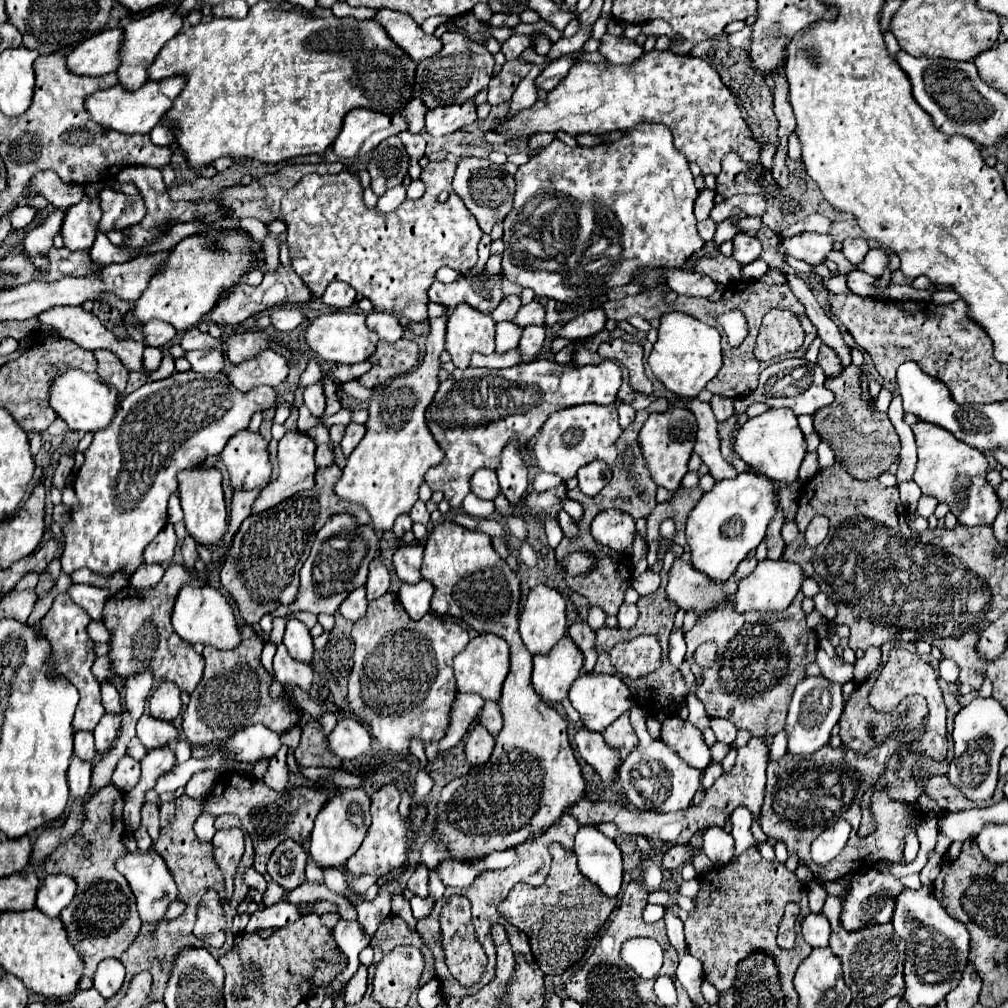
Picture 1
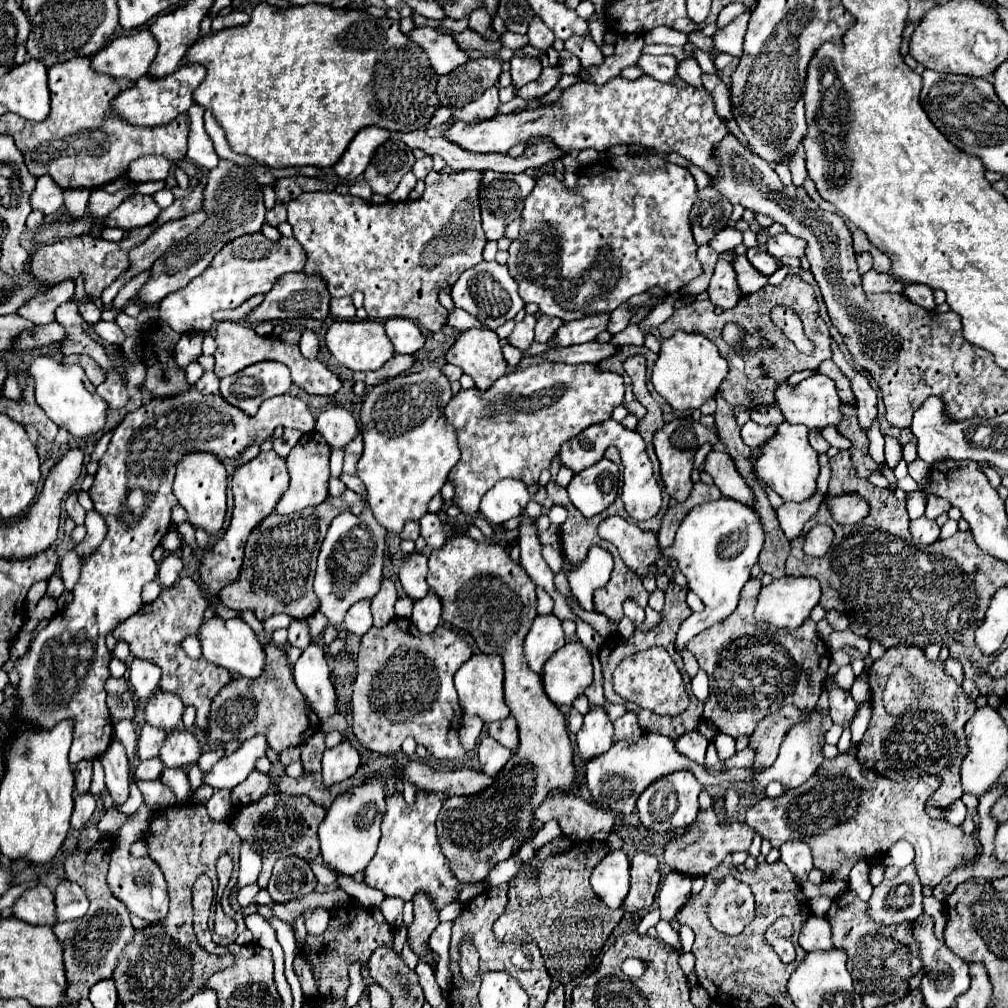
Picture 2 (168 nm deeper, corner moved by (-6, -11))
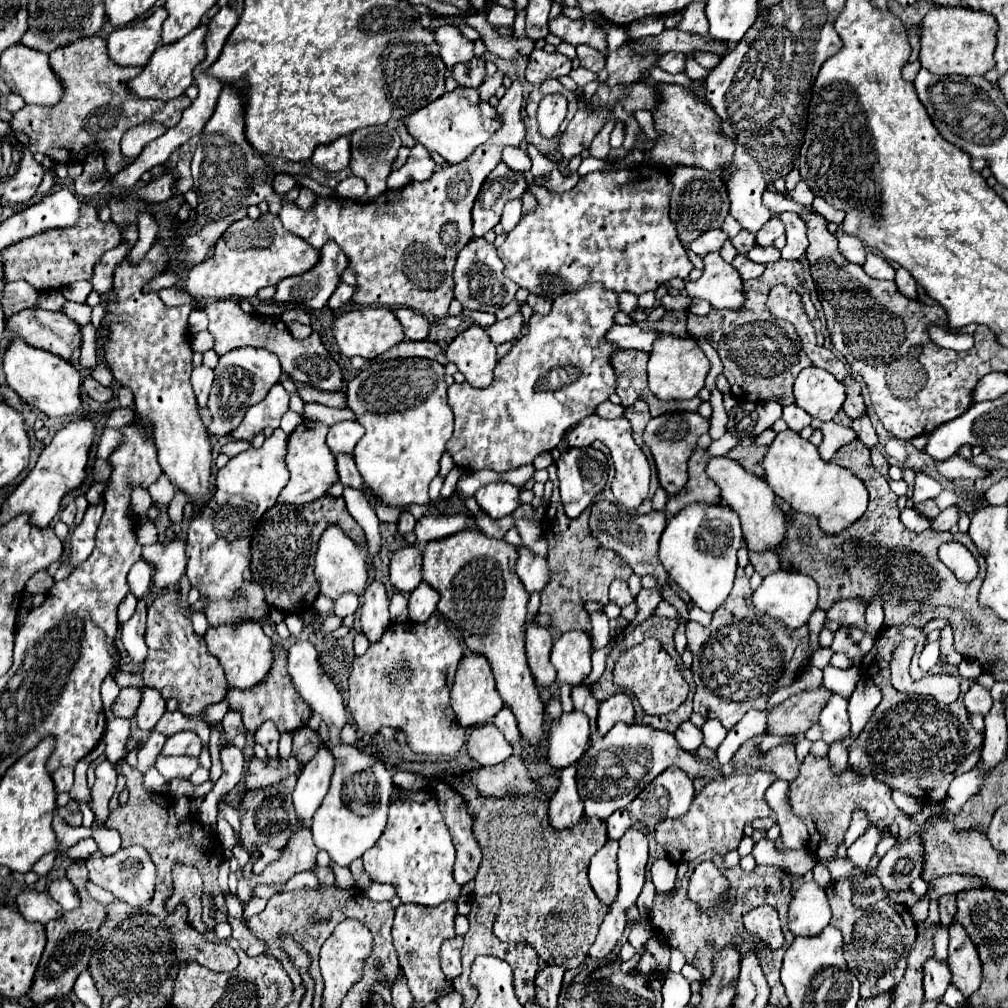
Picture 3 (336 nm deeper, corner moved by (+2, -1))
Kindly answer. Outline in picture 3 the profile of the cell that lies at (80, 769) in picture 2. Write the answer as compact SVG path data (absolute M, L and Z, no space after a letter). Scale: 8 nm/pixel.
M60 767L50 777L54 781L56 793L64 793L64 791L70 791L70 787L74 783L74 769L72 767Z

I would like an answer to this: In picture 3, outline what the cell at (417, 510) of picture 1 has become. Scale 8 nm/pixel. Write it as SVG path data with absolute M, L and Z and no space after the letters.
M456 513L456 515L424 515L422 519L416 521L416 527L414 527L414 533L418 537L418 543L428 543L428 541L434 541L434 539L444 539L464 527L470 527L478 529L473 516L462 515L462 513Z

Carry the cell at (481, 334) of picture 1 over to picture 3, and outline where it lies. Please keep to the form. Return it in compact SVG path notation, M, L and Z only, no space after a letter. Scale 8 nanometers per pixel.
M474 325L460 333L446 349L446 357L458 367L472 387L488 387L494 379L496 345L490 341L486 329Z

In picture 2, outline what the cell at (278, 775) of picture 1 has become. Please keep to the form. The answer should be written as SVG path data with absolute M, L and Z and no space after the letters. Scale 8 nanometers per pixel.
M254 769L246 781L242 781L238 787L232 789L232 803L234 805L254 803L256 799L262 799L272 787L274 787L274 779L270 775L262 775Z

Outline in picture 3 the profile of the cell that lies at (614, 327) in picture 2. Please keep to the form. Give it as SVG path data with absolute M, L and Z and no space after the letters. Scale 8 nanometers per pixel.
M620 293L620 309L624 313L632 313L638 309L638 297L632 293Z

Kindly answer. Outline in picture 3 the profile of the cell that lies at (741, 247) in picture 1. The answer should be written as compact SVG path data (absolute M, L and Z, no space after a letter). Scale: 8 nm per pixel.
M756 245L756 247L748 253L748 257L750 257L754 263L766 265L766 263L780 261L780 251L778 251L776 247L760 247L760 245Z

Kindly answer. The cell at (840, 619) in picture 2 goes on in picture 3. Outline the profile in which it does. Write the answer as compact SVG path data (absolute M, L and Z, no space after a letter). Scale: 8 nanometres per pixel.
M844 599L834 603L834 607L826 613L826 617L838 621L840 625L856 625L860 629L866 629L864 611L866 611L866 601Z

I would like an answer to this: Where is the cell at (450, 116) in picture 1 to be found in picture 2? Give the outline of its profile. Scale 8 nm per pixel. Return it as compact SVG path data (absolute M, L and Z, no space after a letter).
M492 87L488 89L480 99L464 105L462 109L454 111L450 117L450 123L482 123L484 119L492 119L496 115L496 107L500 105L498 99L498 89Z

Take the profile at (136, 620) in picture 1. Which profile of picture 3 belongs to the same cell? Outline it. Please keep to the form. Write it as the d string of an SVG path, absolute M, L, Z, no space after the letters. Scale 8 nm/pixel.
M168 589L158 595L148 607L148 627L146 627L146 645L148 657L142 665L142 677L146 687L158 689L164 699L174 697L178 709L184 715L198 717L208 705L220 703L226 697L228 685L224 669L216 657L206 649L206 643L200 635L194 633L192 621L176 607L176 591Z

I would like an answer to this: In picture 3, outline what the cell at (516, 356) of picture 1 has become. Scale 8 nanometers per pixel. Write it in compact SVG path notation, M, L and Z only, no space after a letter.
M616 325L606 335L606 339L612 341L614 345L618 345L620 349L636 349L636 351L650 353L652 351L652 343L656 341L658 335L660 335L658 331L642 329L638 325Z

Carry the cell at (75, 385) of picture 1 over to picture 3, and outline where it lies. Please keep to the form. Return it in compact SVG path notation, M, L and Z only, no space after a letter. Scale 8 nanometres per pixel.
M12 337L2 359L2 369L6 373L10 389L16 391L18 397L24 399L28 405L34 405L48 417L72 415L80 409L80 371L58 355L40 351L26 341L20 341L20 337Z

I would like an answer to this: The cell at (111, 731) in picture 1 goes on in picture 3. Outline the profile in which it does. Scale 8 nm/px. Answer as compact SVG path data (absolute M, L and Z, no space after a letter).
M102 761L96 767L96 781L90 791L90 811L94 813L92 827L102 827L108 819L108 803L116 793L116 771L110 761Z

